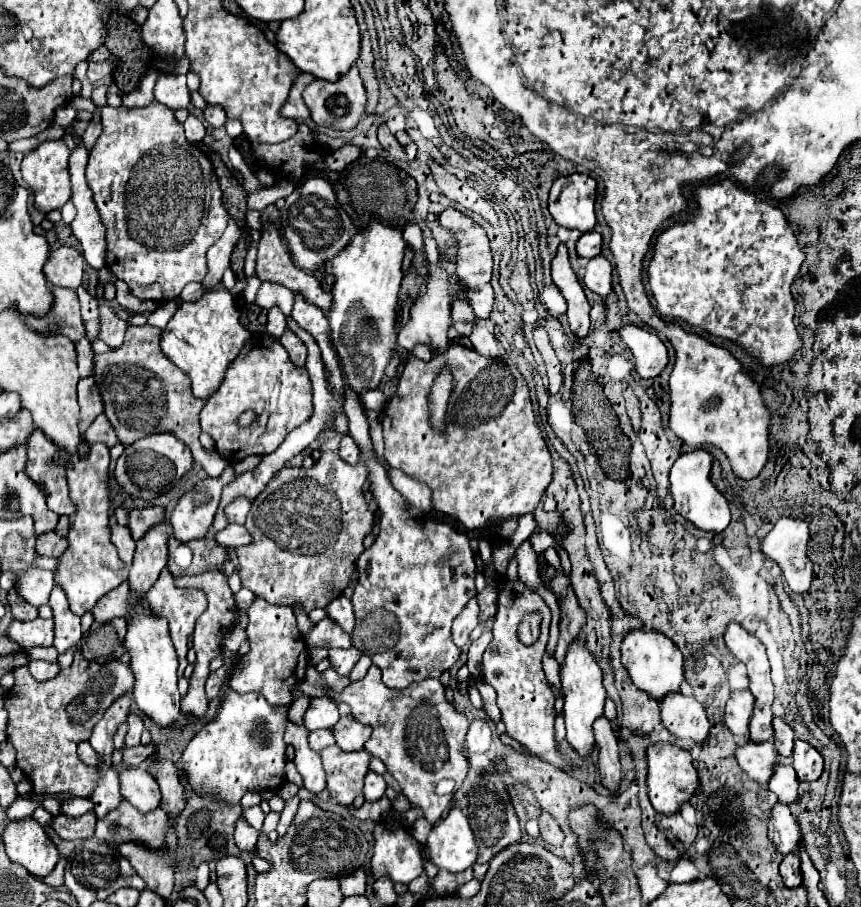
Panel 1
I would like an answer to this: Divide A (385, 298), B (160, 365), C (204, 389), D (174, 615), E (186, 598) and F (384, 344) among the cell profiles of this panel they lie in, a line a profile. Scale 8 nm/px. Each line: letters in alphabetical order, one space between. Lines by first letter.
A F
B
C
D E

